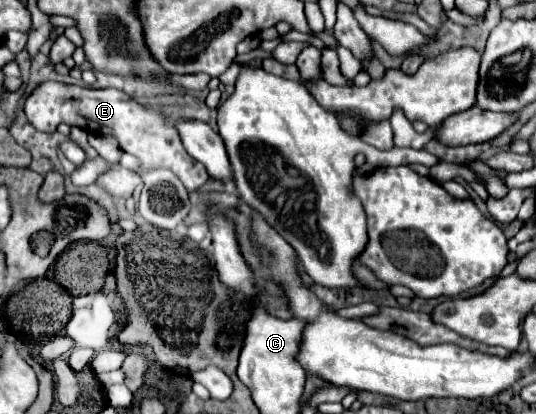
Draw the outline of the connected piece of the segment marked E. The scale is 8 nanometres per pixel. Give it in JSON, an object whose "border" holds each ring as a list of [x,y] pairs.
{"border":[[[42,82],[24,100],[24,114],[38,132],[54,132],[56,126],[64,122],[68,126],[78,126],[88,134],[98,134],[98,136],[110,134],[118,140],[124,152],[136,156],[142,162],[140,166],[142,170],[158,170],[158,168],[172,170],[182,180],[188,192],[198,190],[208,180],[206,168],[198,160],[188,156],[174,126],[164,122],[160,112],[146,110],[122,90],[116,88],[94,90],[94,88],[72,86],[64,82]]]}

